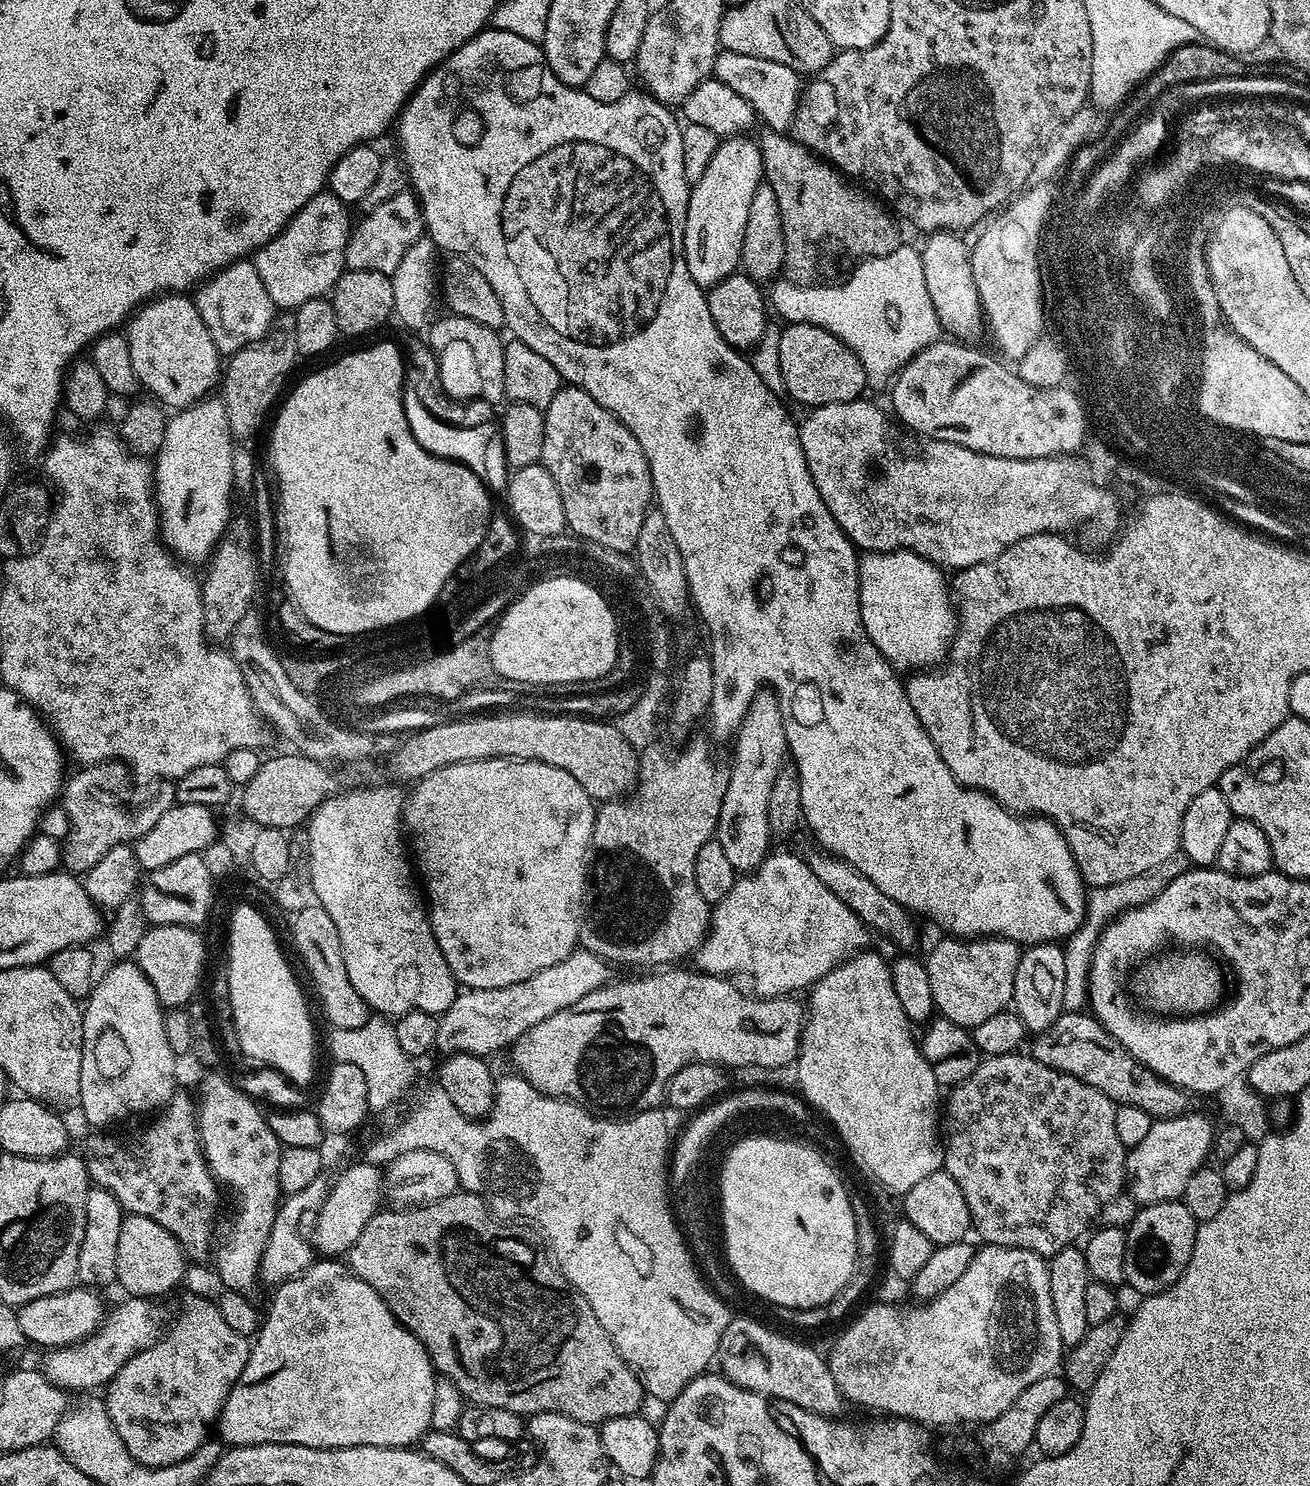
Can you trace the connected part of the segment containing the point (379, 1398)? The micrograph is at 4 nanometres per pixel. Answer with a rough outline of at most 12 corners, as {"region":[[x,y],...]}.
{"region":[[347,1263],[273,1292],[220,1411],[237,1448],[406,1448],[422,1342]]}

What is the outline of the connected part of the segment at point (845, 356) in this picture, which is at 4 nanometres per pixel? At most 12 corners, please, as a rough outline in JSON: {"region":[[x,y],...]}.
{"region":[[813,324],[781,327],[784,392],[809,409],[865,395],[859,358]]}

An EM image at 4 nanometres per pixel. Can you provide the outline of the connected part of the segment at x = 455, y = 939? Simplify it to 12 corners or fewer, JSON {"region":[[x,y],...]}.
{"region":[[471,760],[402,809],[457,985],[577,951],[597,805]]}

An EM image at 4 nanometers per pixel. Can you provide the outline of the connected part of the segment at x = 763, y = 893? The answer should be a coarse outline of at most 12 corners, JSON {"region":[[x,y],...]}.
{"region":[[773,851],[711,909],[695,967],[811,989],[870,928]]}

